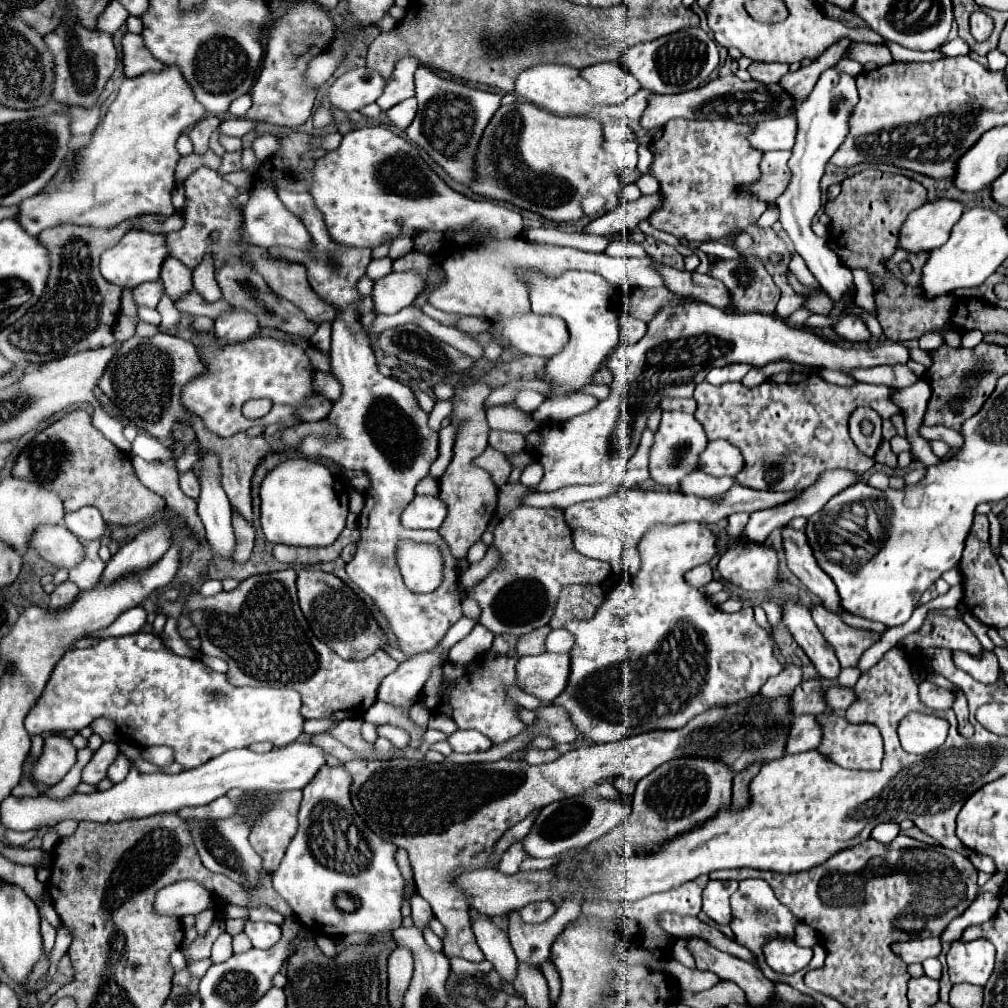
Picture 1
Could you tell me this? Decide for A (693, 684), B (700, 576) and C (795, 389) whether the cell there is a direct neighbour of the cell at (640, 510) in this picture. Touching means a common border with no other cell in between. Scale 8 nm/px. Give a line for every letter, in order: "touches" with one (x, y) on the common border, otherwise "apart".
A: touches (661, 523)
B: apart
C: touches (763, 490)

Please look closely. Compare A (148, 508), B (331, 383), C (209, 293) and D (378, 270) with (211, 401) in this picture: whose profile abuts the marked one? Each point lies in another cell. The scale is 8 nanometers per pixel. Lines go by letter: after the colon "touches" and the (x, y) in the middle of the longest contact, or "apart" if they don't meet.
A: apart
B: touches (311, 381)
C: apart
D: apart

